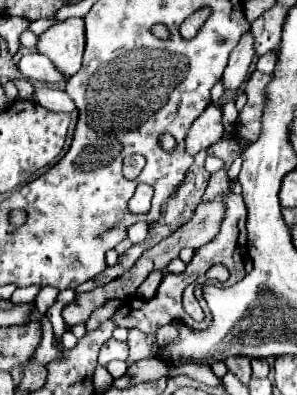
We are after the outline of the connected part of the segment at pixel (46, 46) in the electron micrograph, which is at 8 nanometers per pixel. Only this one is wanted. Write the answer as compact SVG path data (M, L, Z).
M68 18L62 24L48 28L44 34L40 34L36 50L48 56L62 74L76 74L80 70L84 52L84 20Z

